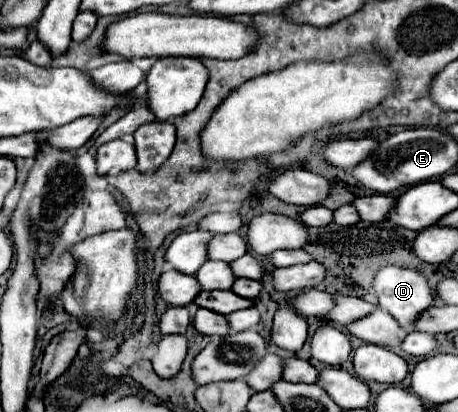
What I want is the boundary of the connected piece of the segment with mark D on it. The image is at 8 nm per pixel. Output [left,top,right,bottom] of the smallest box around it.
[372,266,434,328]

